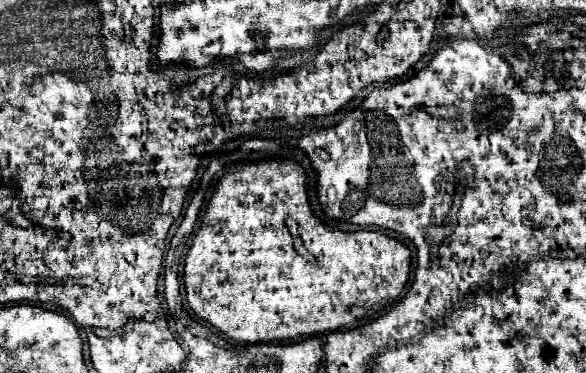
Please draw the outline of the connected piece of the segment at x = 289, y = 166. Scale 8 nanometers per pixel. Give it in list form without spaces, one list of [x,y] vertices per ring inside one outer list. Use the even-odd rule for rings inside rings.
[[[266,158],[238,164],[212,186],[202,224],[194,234],[194,242],[184,260],[184,288],[194,314],[234,341],[256,344],[338,330],[356,320],[348,310],[350,306],[373,306],[367,315],[372,318],[380,316],[398,303],[394,298],[408,282],[412,262],[410,250],[382,232],[342,232],[322,222],[310,210],[306,180],[306,170],[298,160]],[[287,217],[298,222],[298,234],[303,242],[300,246],[294,245],[293,236],[288,232]],[[308,252],[318,258],[318,266],[308,262]]]

